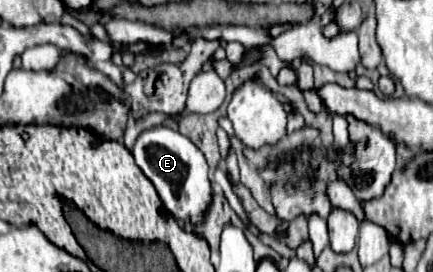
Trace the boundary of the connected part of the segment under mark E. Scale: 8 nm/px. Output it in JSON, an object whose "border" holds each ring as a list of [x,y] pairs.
{"border":[[[157,125],[143,131],[133,147],[133,157],[137,167],[155,185],[159,199],[167,213],[171,213],[179,225],[191,229],[195,223],[203,221],[203,213],[211,203],[211,183],[207,177],[207,163],[203,153],[179,131]]]}

